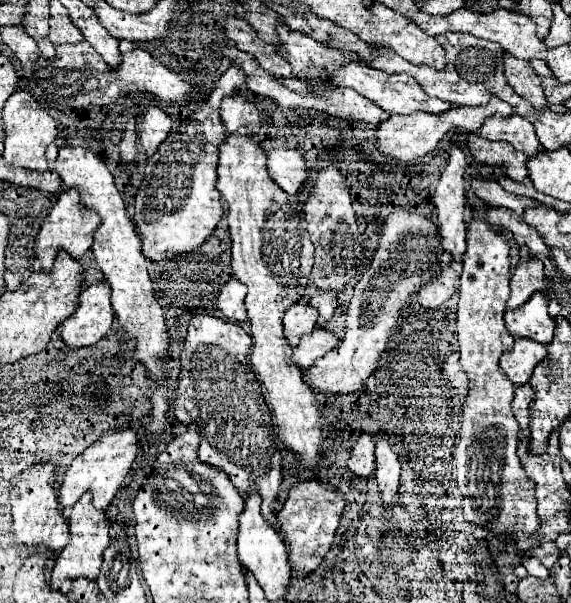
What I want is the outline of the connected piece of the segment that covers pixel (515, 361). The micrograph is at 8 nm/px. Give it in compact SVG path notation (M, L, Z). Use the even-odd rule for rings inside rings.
M518 338L514 342L512 352L502 354L500 358L500 368L504 370L504 374L516 384L522 386L530 380L532 370L538 362L542 362L546 358L546 346L538 344L538 342L530 342L526 338Z

